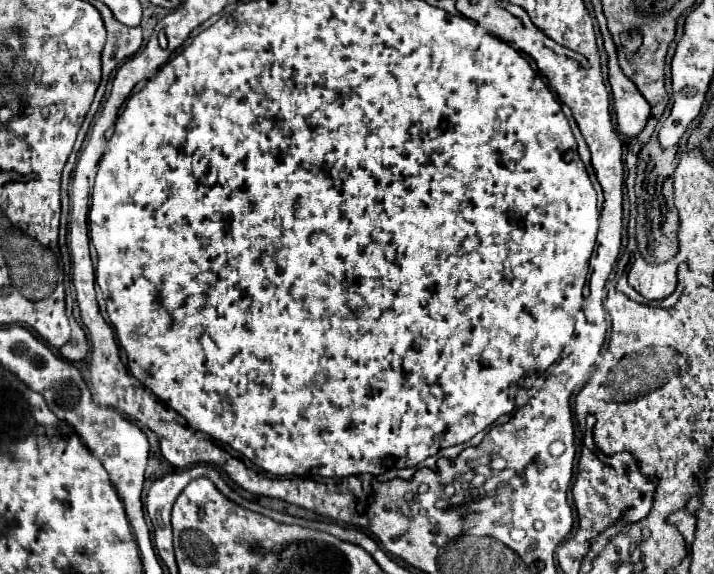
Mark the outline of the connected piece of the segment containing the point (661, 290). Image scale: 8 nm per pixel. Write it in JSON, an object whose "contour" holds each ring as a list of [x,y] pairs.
{"contour":[[[627,246],[629,252],[635,254],[635,262],[631,264],[627,278],[629,284],[647,300],[663,300],[675,290],[675,272],[677,260],[667,260],[661,264],[647,264],[635,246]]]}

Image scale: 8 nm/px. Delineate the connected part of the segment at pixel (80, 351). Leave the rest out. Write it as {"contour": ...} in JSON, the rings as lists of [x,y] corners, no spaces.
{"contour":[[[69,314],[71,318],[71,326],[73,326],[73,332],[71,332],[71,340],[59,348],[61,356],[69,362],[77,362],[77,360],[83,360],[89,352],[89,344],[87,344],[87,336],[83,332],[83,328],[75,322],[75,318]]]}

